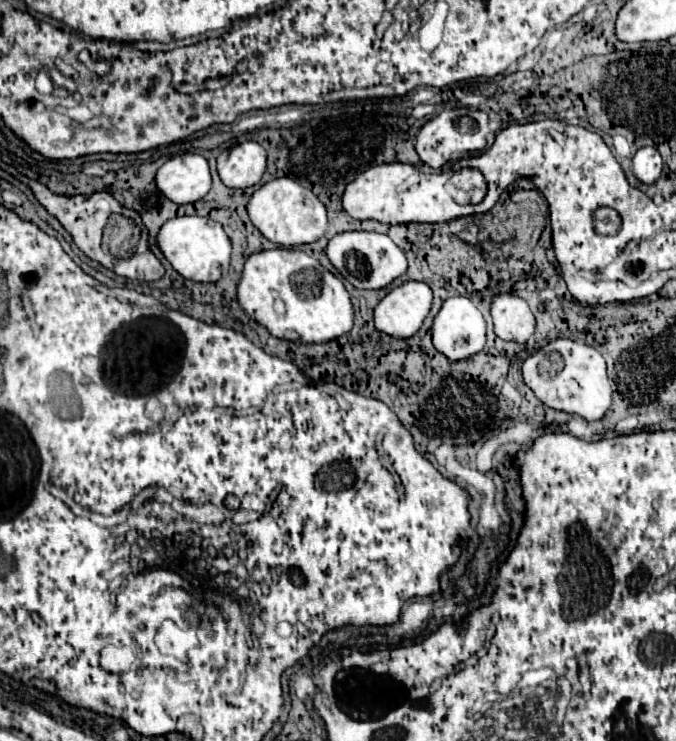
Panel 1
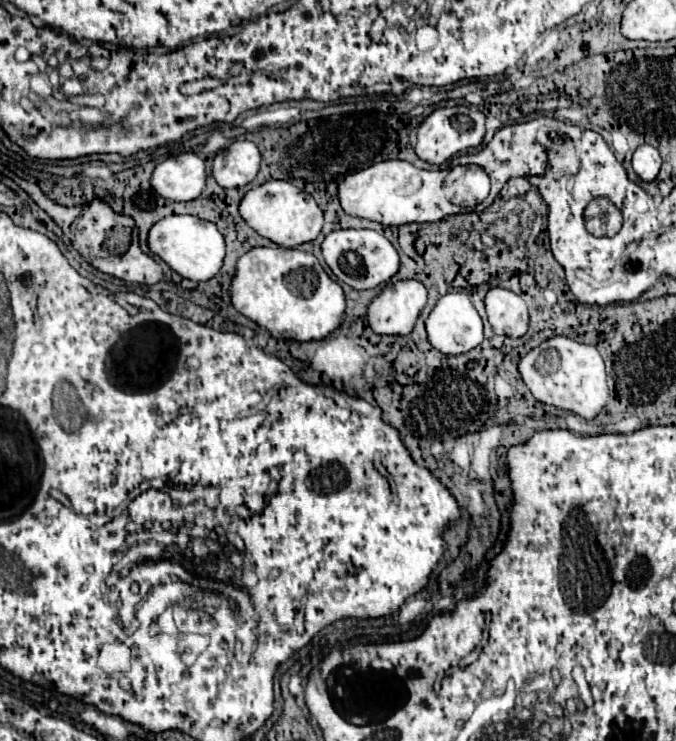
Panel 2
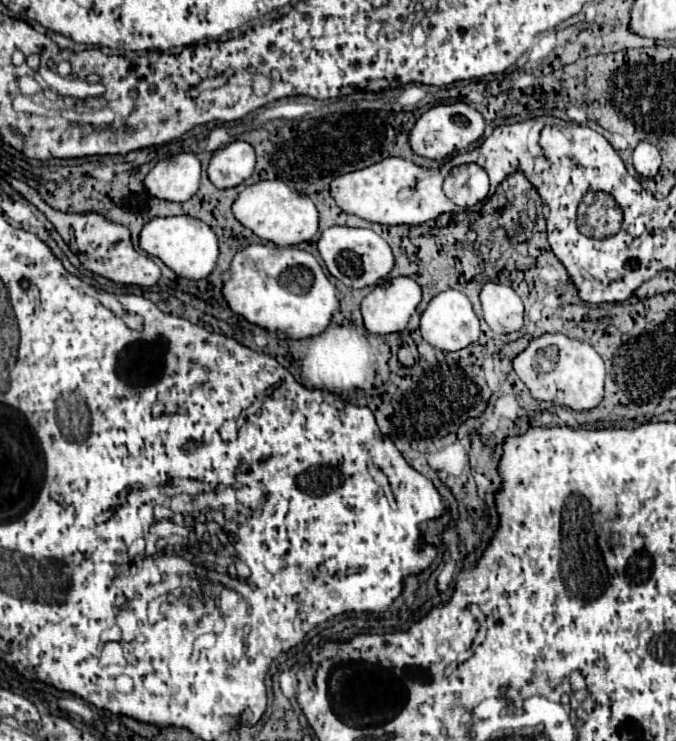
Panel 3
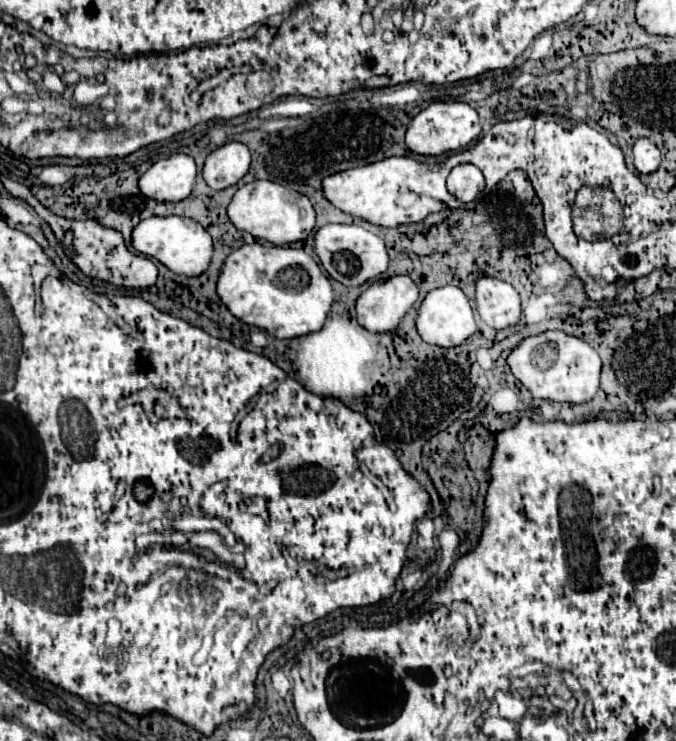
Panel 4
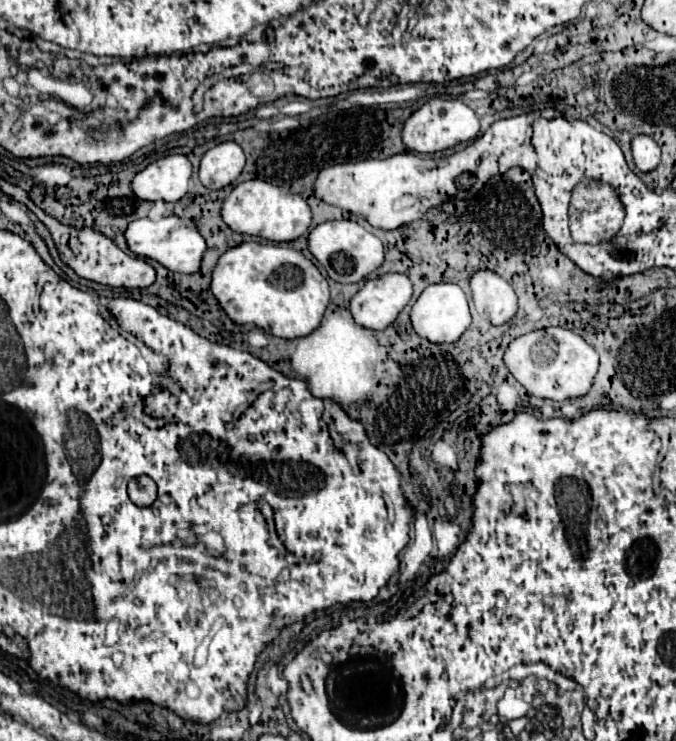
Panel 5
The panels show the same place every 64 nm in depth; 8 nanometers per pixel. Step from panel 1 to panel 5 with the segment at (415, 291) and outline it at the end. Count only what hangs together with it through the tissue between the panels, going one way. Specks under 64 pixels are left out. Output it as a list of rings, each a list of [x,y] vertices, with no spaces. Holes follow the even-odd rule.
[[[406,274],[370,278],[352,296],[350,312],[356,324],[372,330],[388,328],[412,298],[412,282]]]

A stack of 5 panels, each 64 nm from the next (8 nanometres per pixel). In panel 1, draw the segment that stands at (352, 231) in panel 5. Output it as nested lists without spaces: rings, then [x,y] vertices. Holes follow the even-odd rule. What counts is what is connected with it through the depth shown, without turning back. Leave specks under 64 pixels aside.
[[[340,232],[334,238],[330,238],[326,246],[328,260],[332,266],[346,278],[354,288],[384,288],[394,278],[402,276],[406,272],[406,256],[402,250],[386,236],[378,232]],[[350,256],[352,256],[352,268],[350,268]]]

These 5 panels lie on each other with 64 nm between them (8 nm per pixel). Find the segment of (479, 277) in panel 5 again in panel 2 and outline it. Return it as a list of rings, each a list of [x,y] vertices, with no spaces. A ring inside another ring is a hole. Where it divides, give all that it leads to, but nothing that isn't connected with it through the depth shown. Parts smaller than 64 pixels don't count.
[[[490,288],[484,298],[488,322],[494,334],[518,338],[528,330],[528,310],[524,300],[506,288]]]

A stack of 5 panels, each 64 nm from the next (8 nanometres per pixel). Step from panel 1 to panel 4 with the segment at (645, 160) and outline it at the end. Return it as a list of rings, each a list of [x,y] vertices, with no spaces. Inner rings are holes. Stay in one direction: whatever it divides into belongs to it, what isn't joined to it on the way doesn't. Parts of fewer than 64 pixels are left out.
[[[638,138],[634,142],[632,152],[634,152],[634,166],[636,166],[638,172],[650,174],[650,172],[658,170],[658,166],[660,166],[660,150],[652,140]]]

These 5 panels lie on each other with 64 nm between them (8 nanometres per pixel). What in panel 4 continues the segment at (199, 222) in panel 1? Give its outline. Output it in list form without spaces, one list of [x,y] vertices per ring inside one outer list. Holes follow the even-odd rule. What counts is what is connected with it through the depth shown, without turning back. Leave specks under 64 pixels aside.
[[[152,216],[152,218],[142,220],[132,230],[132,246],[140,254],[156,258],[172,272],[184,274],[184,276],[202,274],[208,268],[208,262],[212,256],[212,244],[210,244],[208,232],[196,220],[182,218],[182,216],[166,216],[166,218]]]

